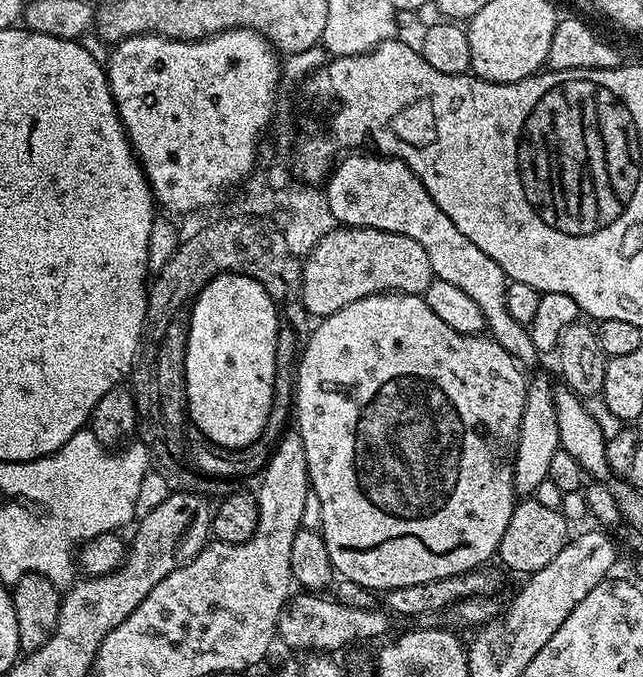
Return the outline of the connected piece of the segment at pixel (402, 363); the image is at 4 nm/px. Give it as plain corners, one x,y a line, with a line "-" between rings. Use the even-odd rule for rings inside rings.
380,292
377,296
358,298
358,302
342,306
342,310
323,317
317,324
320,325
313,330
308,345
305,348
303,345
302,355
294,368
294,424
306,450
310,491
318,496
322,506
319,533
324,537
333,569
362,587
387,590
463,576
487,565
484,563
499,553
502,534
506,534
506,522
510,522
510,514
518,503
512,481
512,463
529,386
529,381
520,373
521,365
487,334
463,336
458,330
450,330
450,326
426,306
423,295

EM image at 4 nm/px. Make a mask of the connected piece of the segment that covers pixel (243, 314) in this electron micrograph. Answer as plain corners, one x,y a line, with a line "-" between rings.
221,272
218,278
214,278
206,286
206,290
202,290
200,304
194,306
196,308
196,313
194,313
196,320
192,320
192,348
188,348
188,373
184,375
187,415
190,417
191,423
192,420
196,423
196,428
200,431
197,433
209,444
217,448
244,448
260,437
266,426
266,418
270,414
272,395
274,394
274,370
276,369
276,337
278,335
276,316
278,320
278,305
276,301
270,298
270,294
266,294
266,290
261,284
254,282
254,278
240,276
237,272

